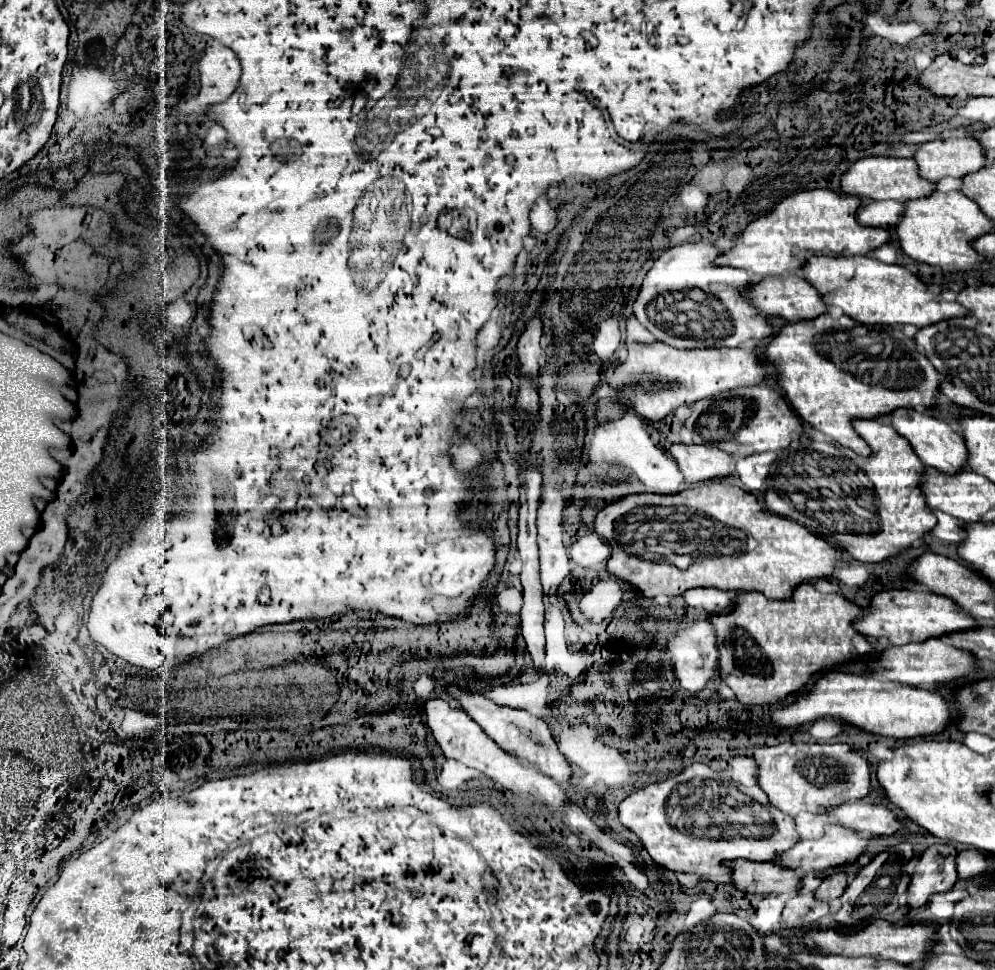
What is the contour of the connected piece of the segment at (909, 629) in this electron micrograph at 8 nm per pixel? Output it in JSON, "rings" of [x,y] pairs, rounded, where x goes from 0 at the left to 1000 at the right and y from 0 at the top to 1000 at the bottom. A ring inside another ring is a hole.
{"rings":[[[888,608],[878,612],[874,616],[874,625],[866,629],[864,637],[858,643],[866,656],[888,656],[894,664],[929,662],[929,658],[949,656],[953,652],[973,649],[979,645],[979,637],[969,633],[955,616],[919,608]]]}

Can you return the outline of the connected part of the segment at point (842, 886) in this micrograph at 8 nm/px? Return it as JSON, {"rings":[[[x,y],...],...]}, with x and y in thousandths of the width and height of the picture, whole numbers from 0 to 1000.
{"rings":[[[840,899],[838,903],[832,903],[828,905],[828,909],[824,911],[824,915],[820,918],[820,926],[824,928],[836,928],[836,926],[842,926],[848,922],[852,913],[852,901],[850,899]]]}

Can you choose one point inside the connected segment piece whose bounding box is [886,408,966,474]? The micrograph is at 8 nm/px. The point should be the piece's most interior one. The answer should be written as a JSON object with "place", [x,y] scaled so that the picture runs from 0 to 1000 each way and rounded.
{"place":[940,457]}

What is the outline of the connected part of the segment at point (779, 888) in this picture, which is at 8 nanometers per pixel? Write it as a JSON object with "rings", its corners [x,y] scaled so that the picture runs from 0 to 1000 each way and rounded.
{"rings":[[[740,887],[730,889],[734,899],[734,911],[750,922],[788,922],[802,915],[804,905],[778,889],[754,889]]]}

